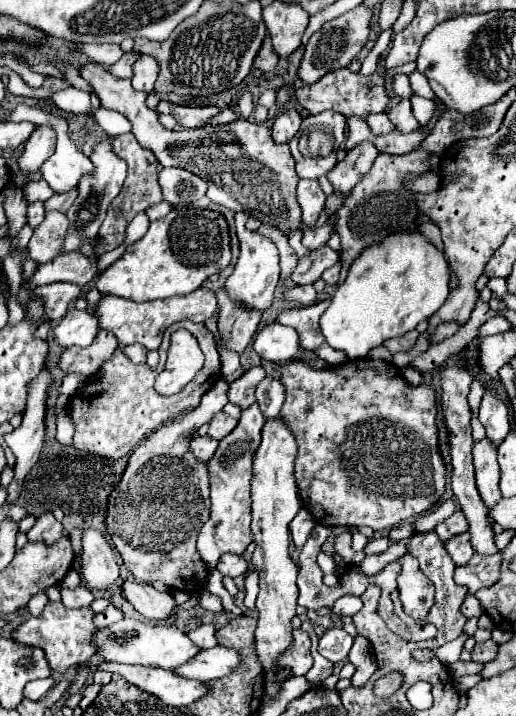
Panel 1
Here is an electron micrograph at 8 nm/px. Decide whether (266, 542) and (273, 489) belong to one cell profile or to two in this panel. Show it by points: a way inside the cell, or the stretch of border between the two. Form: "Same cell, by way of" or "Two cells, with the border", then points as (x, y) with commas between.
Same cell, by way of (268, 527)

